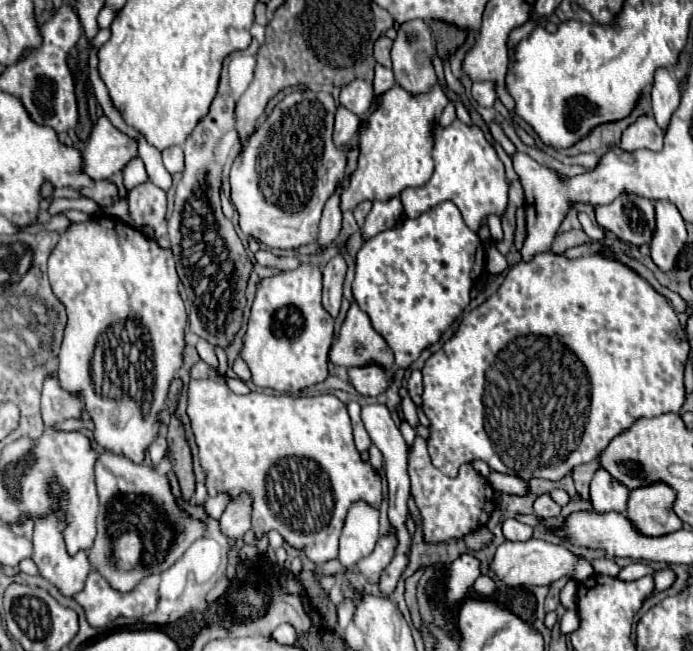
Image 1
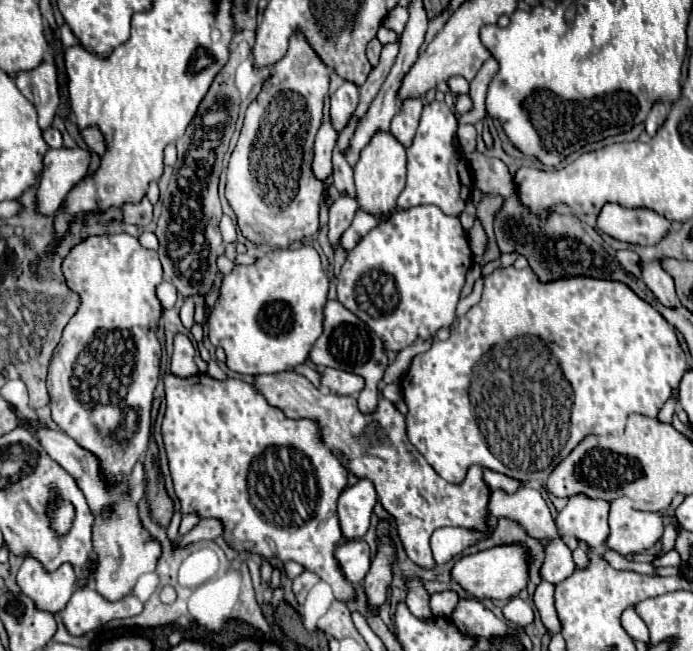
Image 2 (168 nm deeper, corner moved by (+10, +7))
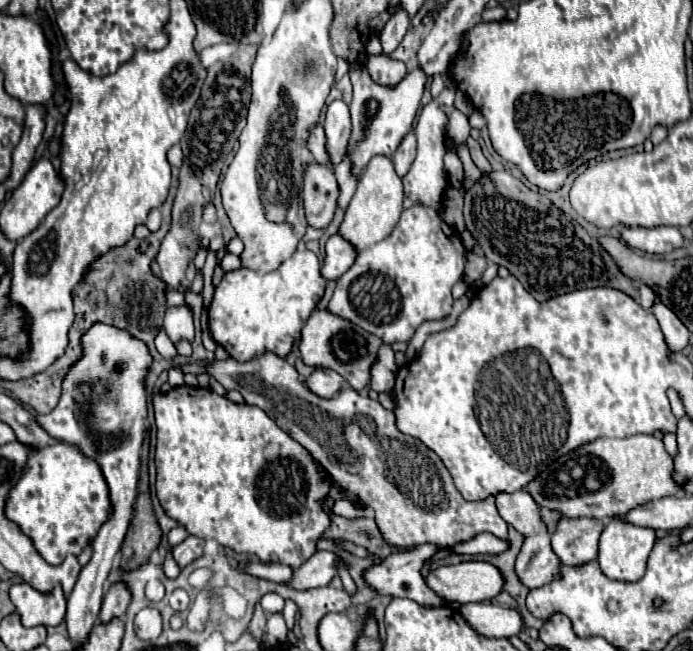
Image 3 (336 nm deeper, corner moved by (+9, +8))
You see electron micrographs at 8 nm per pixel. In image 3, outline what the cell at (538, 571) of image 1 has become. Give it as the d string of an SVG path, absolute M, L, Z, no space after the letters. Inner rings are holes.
M464 561L460 565L444 565L428 573L426 585L444 603L480 603L502 591L504 579L500 571L484 561Z

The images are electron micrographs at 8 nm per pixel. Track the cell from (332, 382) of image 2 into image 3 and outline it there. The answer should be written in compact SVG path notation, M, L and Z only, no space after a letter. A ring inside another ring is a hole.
M314 369L310 377L306 377L304 385L318 397L324 397L324 399L330 399L334 397L340 387L342 387L344 379L336 373L336 371L330 371L330 369Z

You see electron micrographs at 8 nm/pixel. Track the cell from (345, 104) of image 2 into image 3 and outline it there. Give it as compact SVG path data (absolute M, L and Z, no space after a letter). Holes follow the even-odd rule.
M334 101L328 105L324 119L324 135L326 135L330 165L336 167L344 159L346 139L350 137L350 111L344 101Z

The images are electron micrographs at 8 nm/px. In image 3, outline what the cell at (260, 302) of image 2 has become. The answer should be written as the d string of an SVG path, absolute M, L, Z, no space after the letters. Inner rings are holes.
M300 247L270 275L258 275L250 269L230 271L222 277L210 303L210 333L236 361L250 361L262 355L262 351L274 351L286 357L294 341L298 341L306 319L322 299L324 287L320 261L306 247Z

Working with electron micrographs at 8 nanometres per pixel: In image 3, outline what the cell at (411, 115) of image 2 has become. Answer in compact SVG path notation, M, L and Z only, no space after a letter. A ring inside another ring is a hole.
M408 133L402 139L402 143L400 143L400 147L398 147L398 151L394 153L394 159L392 159L398 177L404 177L408 173L408 169L414 161L414 151L416 151L416 139L414 139L414 133Z

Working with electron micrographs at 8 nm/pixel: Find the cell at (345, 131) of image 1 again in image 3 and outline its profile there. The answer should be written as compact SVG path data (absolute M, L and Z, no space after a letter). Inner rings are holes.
M312 161L306 169L306 179L302 187L304 213L306 221L314 229L326 229L334 219L338 207L340 187L334 177L334 171L326 165Z

